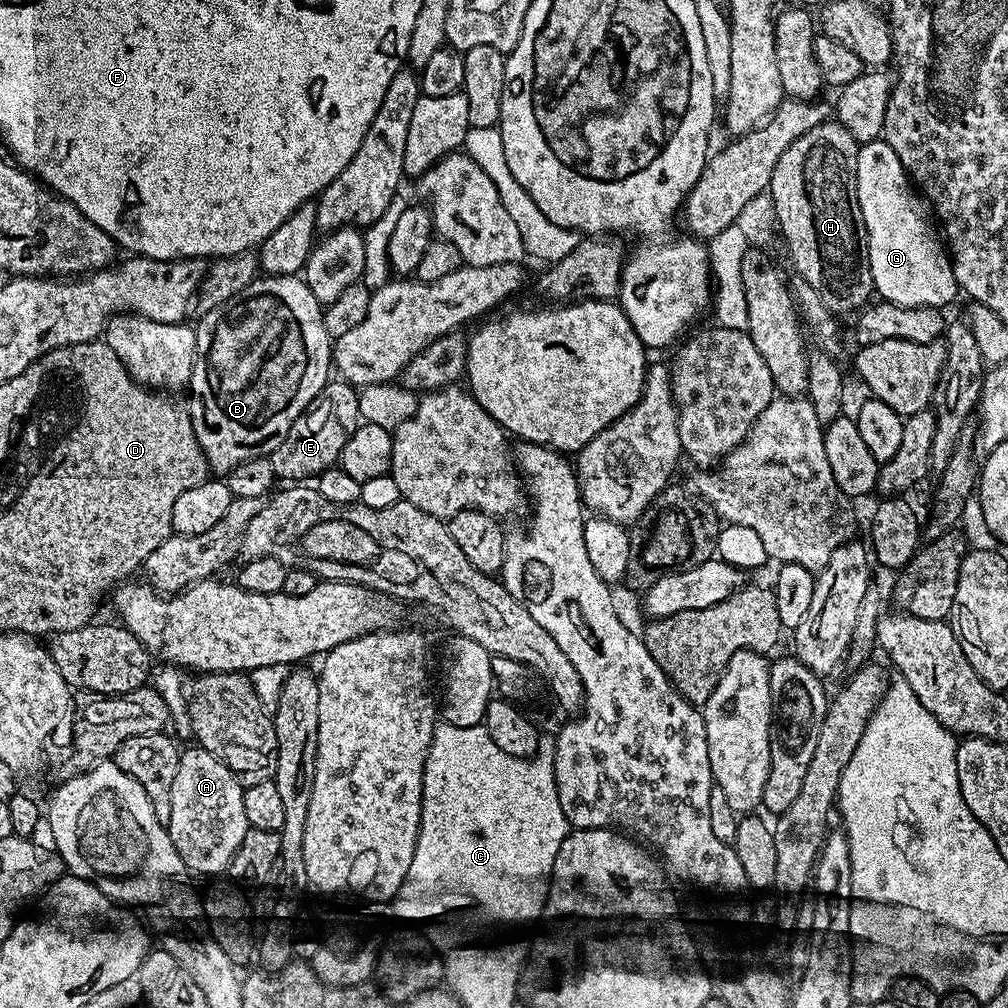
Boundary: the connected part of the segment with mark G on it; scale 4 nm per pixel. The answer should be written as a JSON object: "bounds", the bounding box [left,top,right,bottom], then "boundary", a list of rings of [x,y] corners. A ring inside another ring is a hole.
{"bounds":[856,138,958,309],"boundary":[[[882,138],[859,145],[856,154],[856,193],[858,206],[862,210],[862,218],[868,231],[868,257],[875,295],[881,301],[907,308],[943,309],[944,304],[950,303],[955,296],[958,296],[952,261],[942,243],[941,233],[934,227],[929,209],[914,191],[902,162],[898,162],[898,154],[894,154],[894,150]]]}

